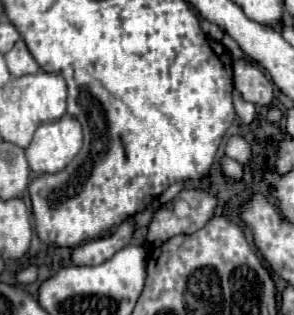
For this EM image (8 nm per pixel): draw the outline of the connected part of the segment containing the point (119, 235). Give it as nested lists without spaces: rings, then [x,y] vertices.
[[[127,220],[111,236],[79,244],[73,250],[73,254],[71,254],[71,262],[77,264],[77,266],[83,266],[83,264],[85,266],[87,264],[101,264],[101,262],[109,260],[115,252],[125,248],[129,244],[131,236],[133,236],[133,222]]]

